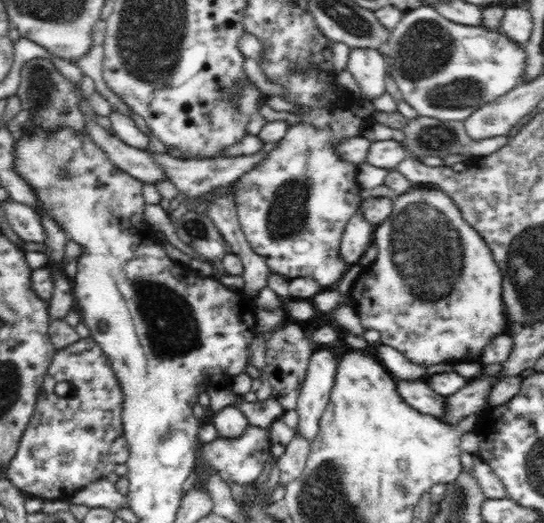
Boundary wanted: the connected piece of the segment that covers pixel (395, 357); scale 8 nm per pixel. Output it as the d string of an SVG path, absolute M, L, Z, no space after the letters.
M380 342L370 343L374 347L376 357L380 360L385 369L396 379L406 381L420 381L428 379L434 374L453 372L453 363L436 364L432 367L420 368L420 366L406 360L398 350L386 346Z

